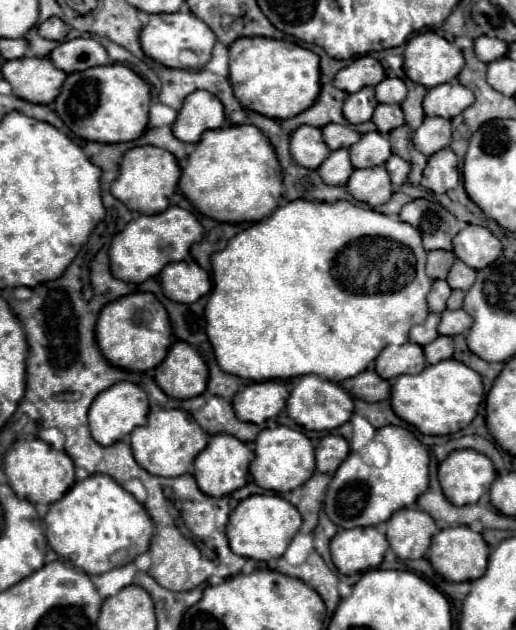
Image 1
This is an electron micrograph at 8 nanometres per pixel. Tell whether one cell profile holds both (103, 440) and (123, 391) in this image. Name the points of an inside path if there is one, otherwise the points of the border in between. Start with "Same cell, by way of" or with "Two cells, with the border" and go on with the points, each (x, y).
Same cell, by way of (95, 415), (112, 396)

